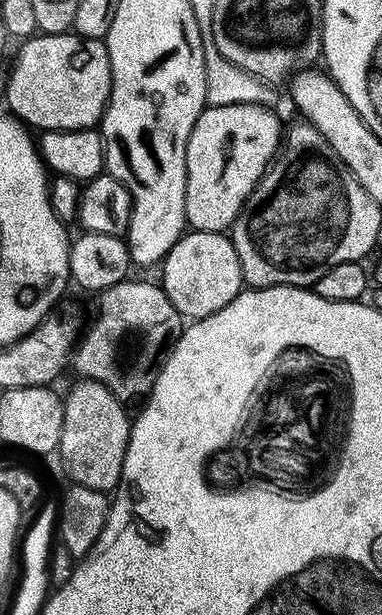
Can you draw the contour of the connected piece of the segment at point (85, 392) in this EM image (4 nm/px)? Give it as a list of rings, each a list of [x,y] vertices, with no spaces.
[[[97,381],[75,382],[77,385],[63,394],[64,418],[58,457],[64,460],[71,480],[78,485],[94,487],[94,491],[108,493],[120,483],[122,463],[126,459],[128,437],[132,433],[130,413],[121,401]]]

